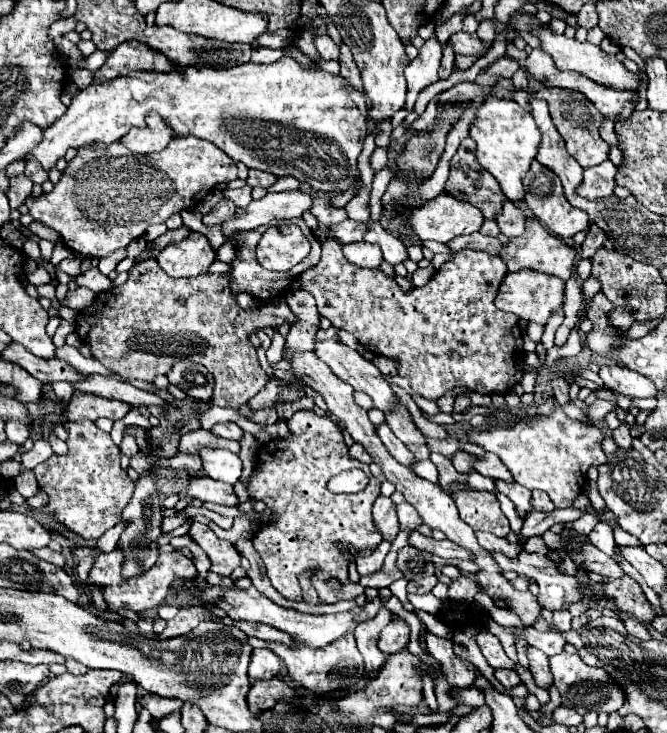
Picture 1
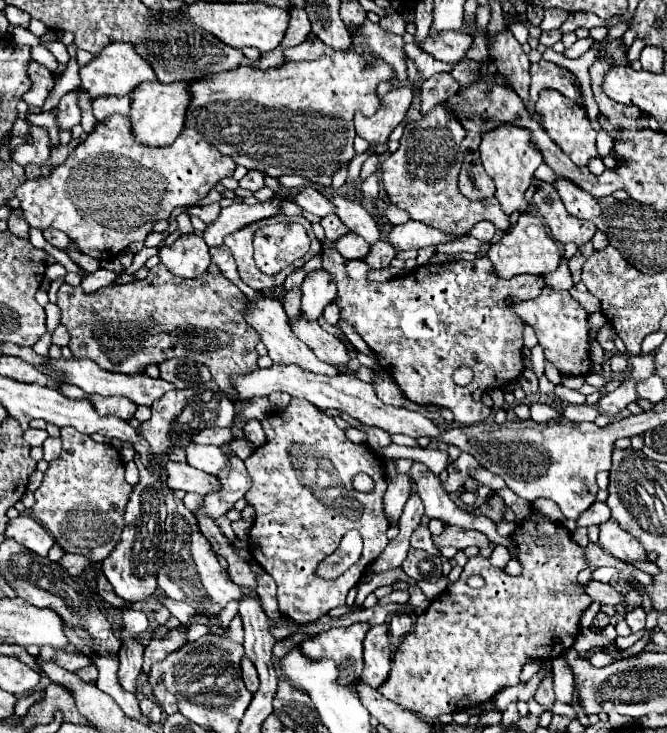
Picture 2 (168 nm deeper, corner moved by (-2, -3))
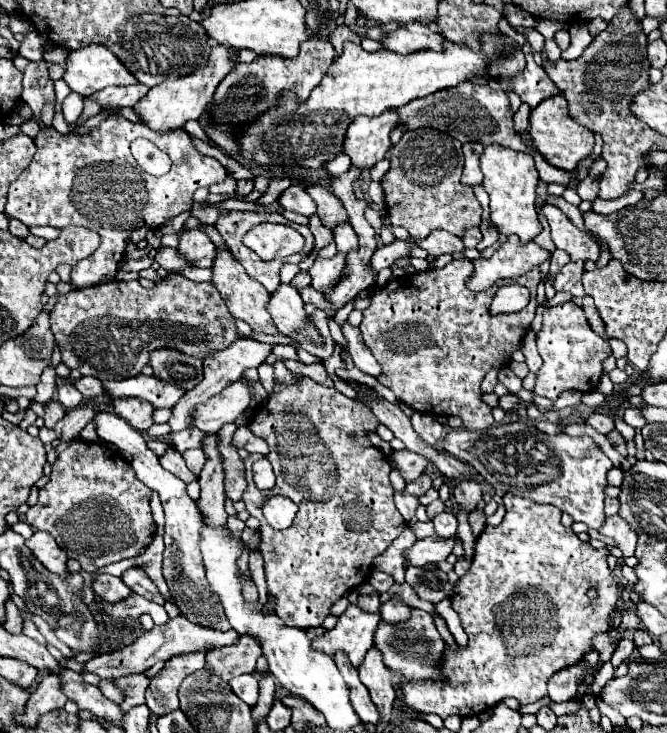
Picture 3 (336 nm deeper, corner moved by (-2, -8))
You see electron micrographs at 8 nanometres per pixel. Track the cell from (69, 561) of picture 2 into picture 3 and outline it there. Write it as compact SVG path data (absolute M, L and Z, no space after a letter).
M108 574L96 576L92 588L106 602L120 602L120 600L124 600L132 594L132 590L120 578L114 578L114 576L108 576Z

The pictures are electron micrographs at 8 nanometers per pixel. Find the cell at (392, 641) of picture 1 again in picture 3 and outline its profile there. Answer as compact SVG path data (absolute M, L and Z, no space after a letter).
M390 598L390 600L386 600L386 602L380 604L380 614L382 614L382 620L388 620L388 622L408 620L408 616L410 616L410 606L404 604L404 602L398 600L398 598Z

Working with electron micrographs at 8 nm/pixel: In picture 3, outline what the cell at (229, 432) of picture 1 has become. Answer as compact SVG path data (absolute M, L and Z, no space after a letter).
M192 426L188 430L180 430L180 432L170 434L170 442L178 452L202 446L202 438L204 438L204 434L198 428L192 428Z

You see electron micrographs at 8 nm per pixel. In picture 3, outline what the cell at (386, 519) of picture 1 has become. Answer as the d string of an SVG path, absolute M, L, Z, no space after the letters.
M402 450L402 452L394 452L394 462L396 462L396 468L402 472L404 480L414 480L416 476L420 476L426 466L428 466L428 460L420 454L414 454L410 450Z

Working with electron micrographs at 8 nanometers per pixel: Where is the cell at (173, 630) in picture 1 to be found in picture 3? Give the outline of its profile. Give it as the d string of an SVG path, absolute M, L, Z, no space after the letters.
M144 674L128 676L128 678L118 678L116 680L120 688L124 688L124 700L120 704L122 714L126 714L130 708L138 706L144 702L144 692L148 688L148 678Z

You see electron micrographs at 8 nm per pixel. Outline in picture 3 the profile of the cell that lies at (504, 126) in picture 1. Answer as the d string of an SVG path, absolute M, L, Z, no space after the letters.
M498 144L486 146L480 156L482 164L482 186L490 196L490 224L502 236L516 234L522 244L534 240L542 232L542 224L536 214L536 186L540 182L538 170L534 166L534 158L526 152L516 152L510 148L500 148Z

